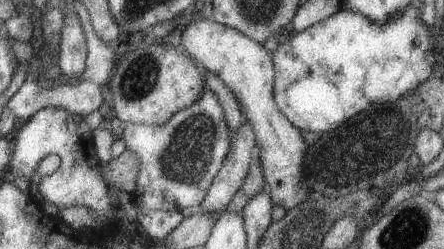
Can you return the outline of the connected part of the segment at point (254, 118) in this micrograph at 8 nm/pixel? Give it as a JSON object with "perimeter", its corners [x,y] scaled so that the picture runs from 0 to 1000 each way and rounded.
{"perimeter":[[[466,64],[414,104],[405,129],[403,197],[423,217],[455,285],[473,285],[505,325],[534,398],[547,470],[563,494],[574,542],[579,627],[613,823],[653,847],[703,799],[709,775],[680,735],[680,558],[687,538],[667,518],[617,414],[617,285],[608,205],[534,116],[486,92]]]}

